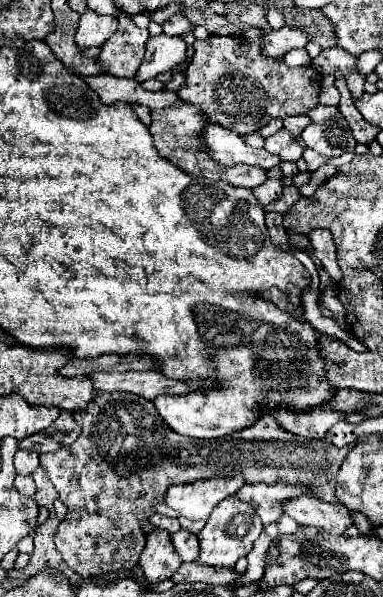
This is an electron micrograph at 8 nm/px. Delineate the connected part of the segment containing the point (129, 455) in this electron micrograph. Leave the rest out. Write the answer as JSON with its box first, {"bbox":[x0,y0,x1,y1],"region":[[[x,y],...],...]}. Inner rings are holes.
{"bbox":[39,392,353,580],"region":[[[99,392],[85,410],[75,414],[75,420],[81,426],[81,436],[69,448],[61,448],[53,454],[41,454],[39,458],[49,480],[57,488],[61,502],[67,506],[67,516],[61,520],[55,532],[55,546],[63,554],[67,566],[73,568],[83,580],[137,566],[137,558],[145,546],[145,532],[141,530],[141,526],[149,522],[149,518],[155,514],[153,504],[163,502],[167,488],[173,484],[187,484],[199,478],[243,474],[245,482],[283,480],[305,484],[313,488],[313,496],[327,502],[337,502],[333,494],[333,478],[345,454],[349,454],[349,450],[353,448],[351,444],[337,448],[325,446],[325,442],[321,440],[293,436],[281,430],[277,422],[273,422],[271,412],[263,414],[263,418],[257,418],[253,426],[233,432],[231,436],[217,440],[187,438],[175,434],[169,426],[165,426],[151,400],[125,392]]]}

